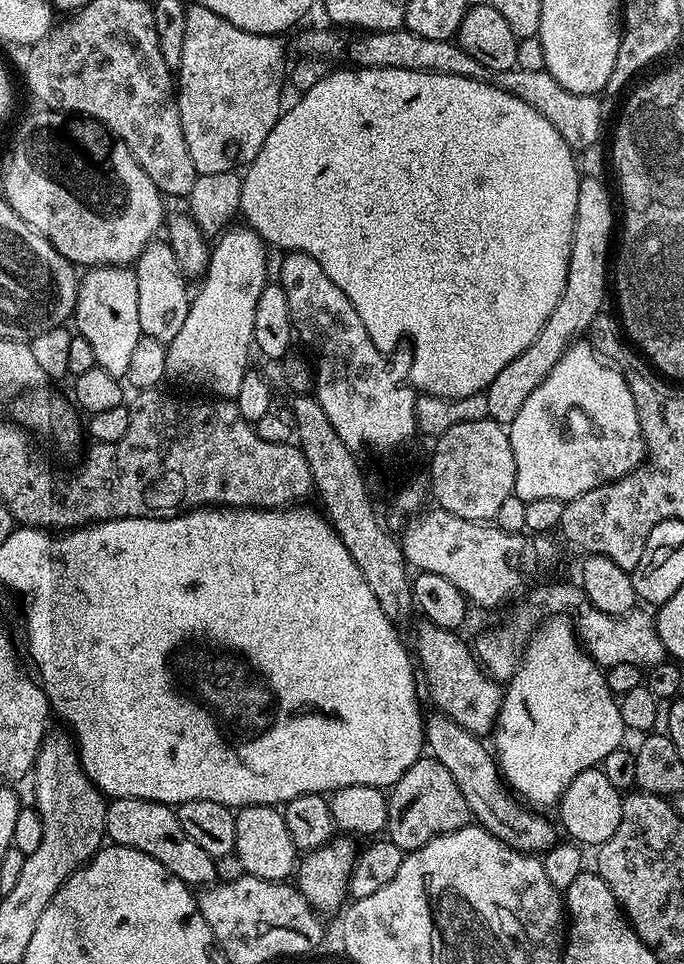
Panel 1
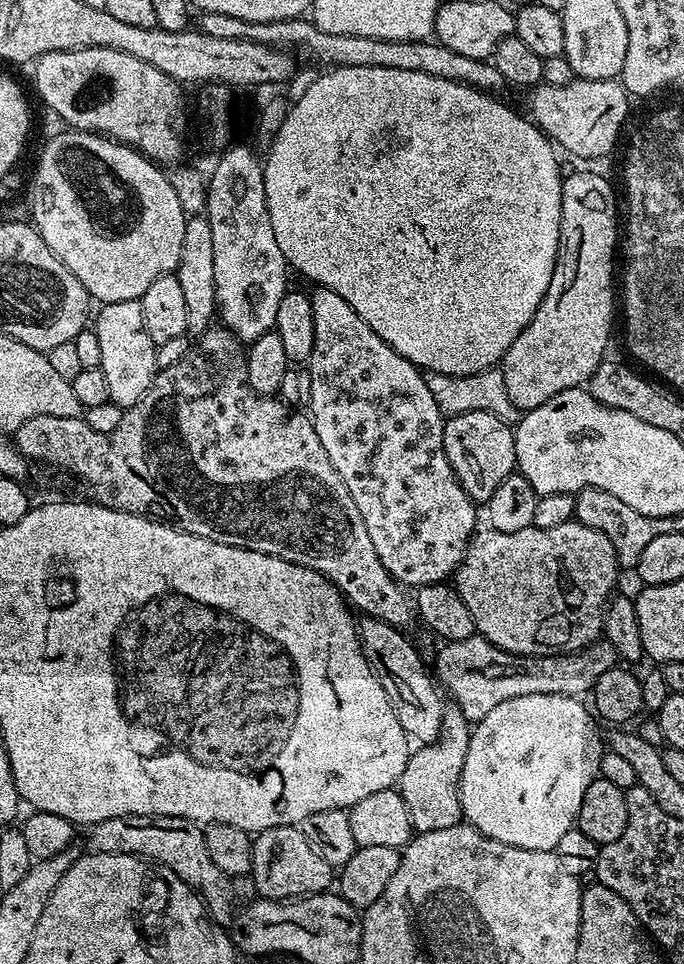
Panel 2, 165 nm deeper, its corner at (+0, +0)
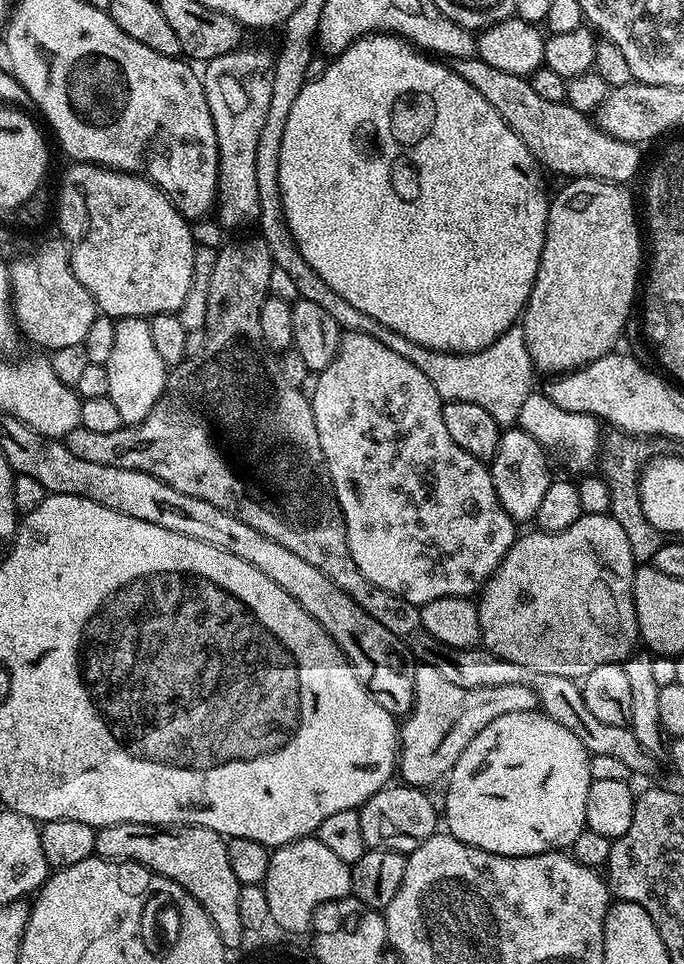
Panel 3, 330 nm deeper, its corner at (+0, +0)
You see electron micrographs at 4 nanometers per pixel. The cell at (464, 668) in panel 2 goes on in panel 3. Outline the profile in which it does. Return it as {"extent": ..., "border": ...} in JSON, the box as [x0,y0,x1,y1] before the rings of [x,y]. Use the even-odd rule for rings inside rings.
{"extent":[398,663,534,786],"border":[[[417,663],[412,710],[398,728],[398,776],[408,786],[429,786],[435,780],[443,781],[458,762],[462,750],[466,750],[494,718],[529,711],[533,704],[534,693],[527,683],[463,688],[454,686],[454,682],[446,682],[434,666]]]}

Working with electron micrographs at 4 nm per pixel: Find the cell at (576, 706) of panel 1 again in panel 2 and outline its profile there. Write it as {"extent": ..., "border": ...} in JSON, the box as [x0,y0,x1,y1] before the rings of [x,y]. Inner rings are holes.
{"extent":[460,694,606,850],"border":[[[522,694],[518,698],[510,698],[506,702],[498,702],[486,718],[475,721],[472,728],[470,746],[466,750],[466,762],[462,766],[460,775],[460,801],[464,811],[464,820],[473,824],[482,834],[494,838],[498,842],[506,842],[510,846],[522,846],[522,850],[555,850],[558,846],[558,838],[566,834],[580,819],[582,810],[582,798],[590,787],[590,782],[598,779],[600,774],[600,759],[604,757],[606,744],[603,739],[596,740],[596,728],[592,725],[593,713],[589,705],[583,699],[575,696],[563,696],[562,694]]]}

